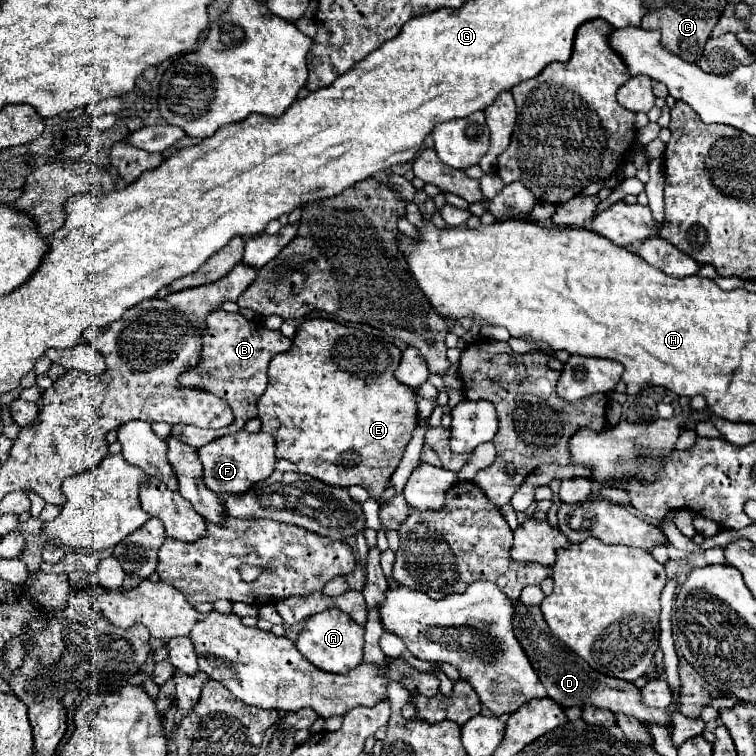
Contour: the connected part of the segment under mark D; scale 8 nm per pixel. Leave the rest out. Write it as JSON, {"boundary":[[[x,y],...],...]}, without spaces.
{"boundary":[[[521,600],[515,602],[513,634],[517,634],[517,640],[521,640],[521,648],[525,650],[529,662],[533,664],[533,670],[537,672],[539,680],[543,682],[547,696],[551,700],[555,700],[557,704],[561,704],[565,708],[593,704],[593,706],[599,706],[599,708],[607,708],[611,712],[623,712],[623,714],[635,716],[641,722],[655,722],[655,724],[671,726],[667,710],[645,706],[641,702],[641,690],[635,684],[591,670],[585,660],[581,660],[561,640],[557,640],[553,636],[553,632],[549,630],[547,622],[543,620],[539,606],[525,606]]]}

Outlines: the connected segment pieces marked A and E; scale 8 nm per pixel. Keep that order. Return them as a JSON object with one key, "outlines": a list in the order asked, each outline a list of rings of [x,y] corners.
{"outlines":[[[[329,608],[319,614],[313,614],[305,622],[297,640],[297,650],[303,654],[305,660],[309,660],[313,666],[325,672],[347,674],[349,670],[353,670],[363,662],[363,634],[365,628],[355,624],[345,612],[337,608]]],[[[325,318],[303,322],[293,338],[293,346],[271,360],[269,384],[257,402],[261,430],[271,432],[275,438],[277,458],[293,462],[301,474],[313,476],[329,486],[363,486],[371,500],[379,500],[389,488],[391,474],[399,466],[417,426],[417,398],[413,388],[407,388],[395,378],[401,350],[383,338],[377,330],[363,332]]]]}

